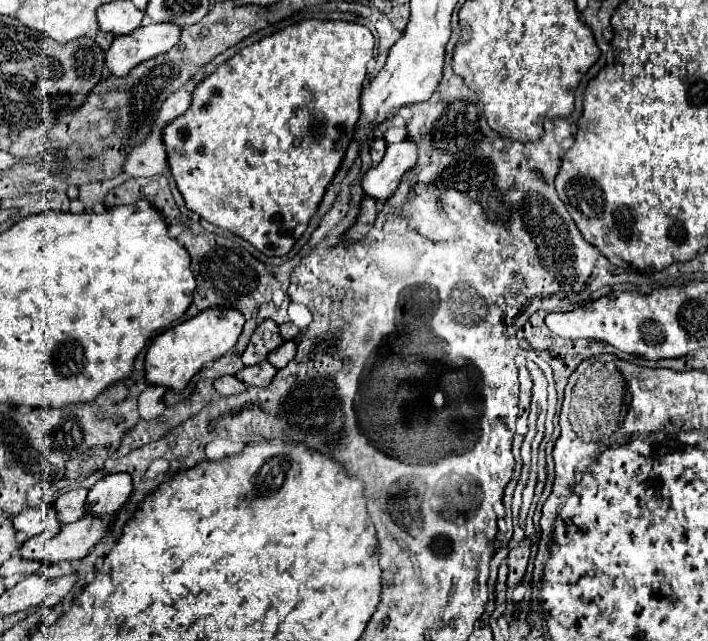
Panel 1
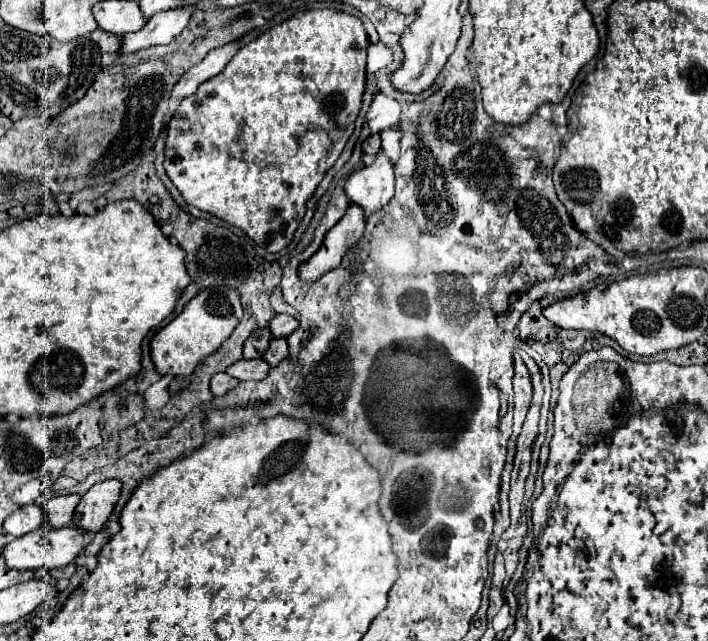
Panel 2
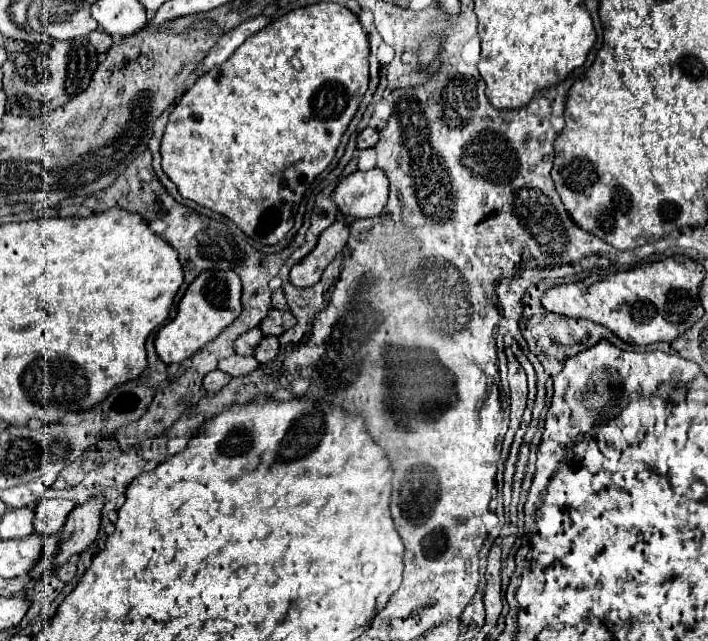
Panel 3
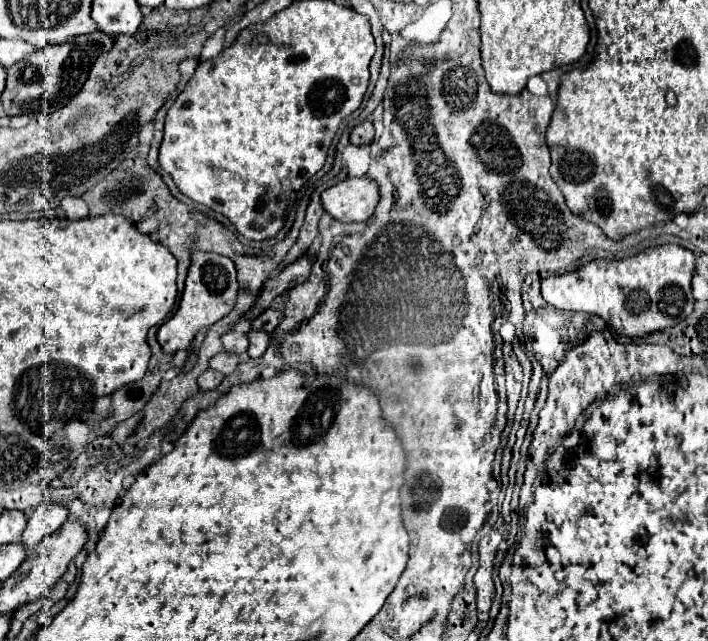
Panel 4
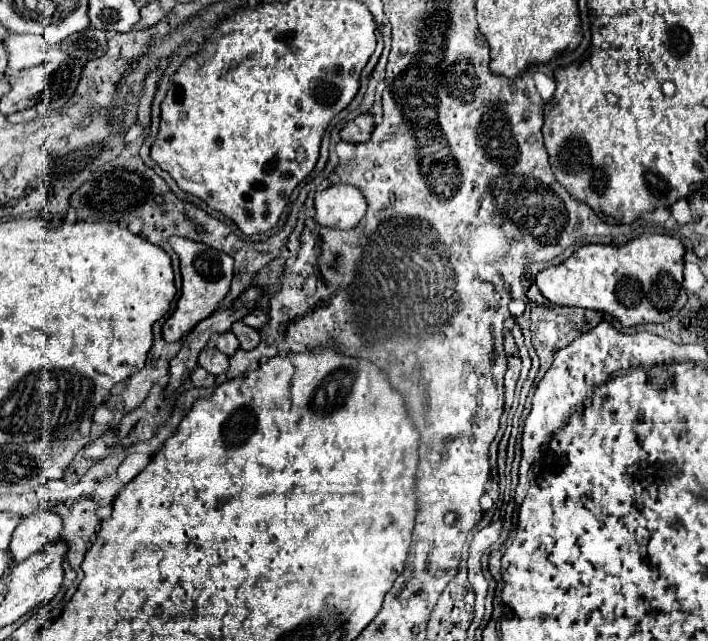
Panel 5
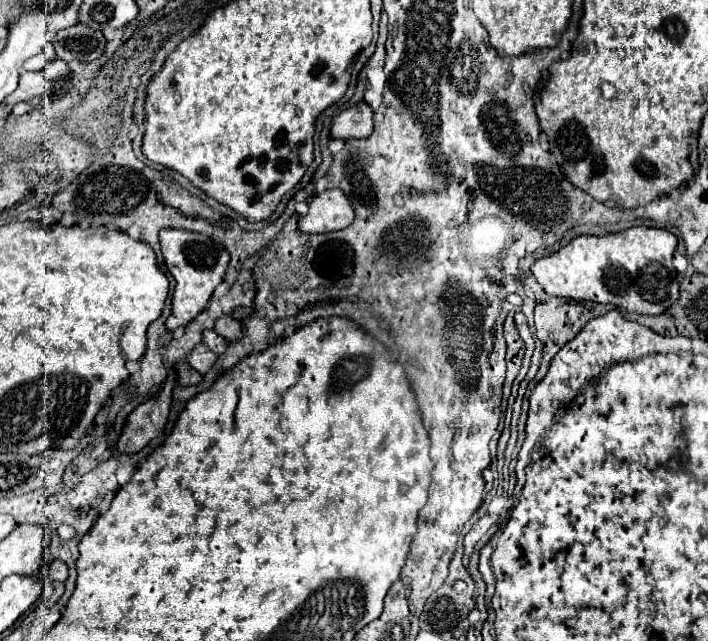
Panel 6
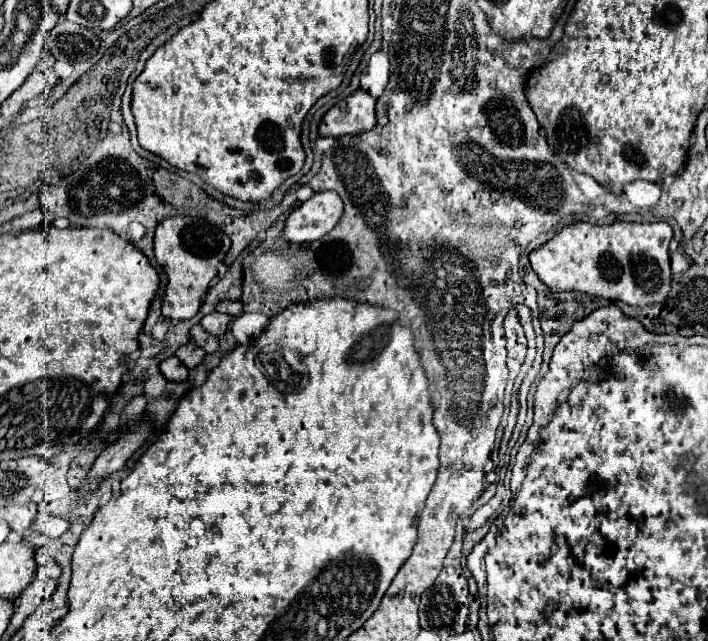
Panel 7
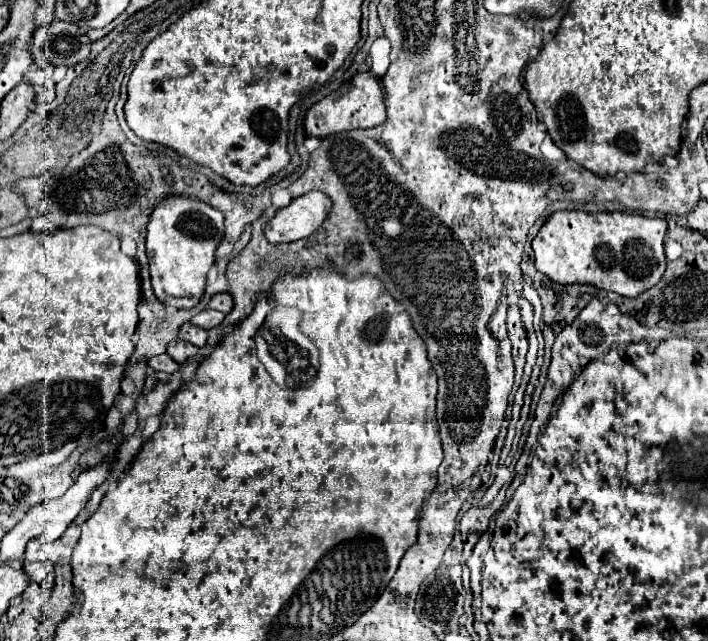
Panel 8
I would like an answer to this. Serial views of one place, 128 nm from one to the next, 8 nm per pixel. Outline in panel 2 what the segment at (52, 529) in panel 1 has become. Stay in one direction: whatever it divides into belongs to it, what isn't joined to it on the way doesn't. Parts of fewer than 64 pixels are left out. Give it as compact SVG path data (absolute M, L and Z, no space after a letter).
M38 504L22 506L4 520L4 532L12 536L24 536L40 526L44 526L44 510Z

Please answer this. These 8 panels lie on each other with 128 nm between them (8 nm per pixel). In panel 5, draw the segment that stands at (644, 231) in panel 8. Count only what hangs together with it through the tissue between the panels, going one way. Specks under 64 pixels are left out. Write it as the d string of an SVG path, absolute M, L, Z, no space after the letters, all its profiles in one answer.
M640 234L622 246L586 244L566 262L536 274L540 292L558 306L580 306L608 312L624 326L668 322L684 304L684 246L676 236Z

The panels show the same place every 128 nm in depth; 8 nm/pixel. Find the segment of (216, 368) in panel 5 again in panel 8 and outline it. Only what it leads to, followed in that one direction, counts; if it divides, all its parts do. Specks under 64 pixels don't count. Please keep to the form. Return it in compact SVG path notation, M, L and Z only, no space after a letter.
M174 340L174 342L170 342L170 344L168 344L166 354L170 354L178 364L184 364L190 356L198 354L198 348L196 348L194 344L184 342L184 340Z

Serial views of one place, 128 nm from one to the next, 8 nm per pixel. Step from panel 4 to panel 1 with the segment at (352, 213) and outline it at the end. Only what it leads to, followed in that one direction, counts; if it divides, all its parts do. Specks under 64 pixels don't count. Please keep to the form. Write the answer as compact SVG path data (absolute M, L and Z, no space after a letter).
M404 140L400 144L390 144L380 164L372 166L360 180L366 196L376 202L386 202L396 192L400 178L408 168L416 164L416 144Z

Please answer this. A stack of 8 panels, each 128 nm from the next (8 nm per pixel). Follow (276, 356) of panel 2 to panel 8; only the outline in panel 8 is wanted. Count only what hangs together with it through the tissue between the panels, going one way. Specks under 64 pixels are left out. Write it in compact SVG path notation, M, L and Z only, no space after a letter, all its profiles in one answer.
M208 308L208 310L200 312L200 314L196 314L190 322L196 324L196 326L200 326L200 328L204 328L204 330L210 330L210 328L218 326L222 320L224 320L224 314L222 314L222 312Z

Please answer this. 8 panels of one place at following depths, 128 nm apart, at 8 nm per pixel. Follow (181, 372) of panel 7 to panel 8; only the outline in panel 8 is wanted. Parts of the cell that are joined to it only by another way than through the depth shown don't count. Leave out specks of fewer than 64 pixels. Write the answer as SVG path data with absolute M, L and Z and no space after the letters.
M168 354L152 356L152 358L148 360L148 366L154 368L154 370L160 370L160 372L168 372L168 374L172 374L172 372L176 372L176 370L180 368Z

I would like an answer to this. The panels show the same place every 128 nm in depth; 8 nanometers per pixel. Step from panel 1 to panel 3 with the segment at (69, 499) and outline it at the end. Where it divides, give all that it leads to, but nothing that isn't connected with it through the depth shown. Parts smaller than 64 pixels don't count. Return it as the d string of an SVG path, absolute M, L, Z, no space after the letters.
M42 500L36 508L36 518L34 518L34 532L44 536L44 538L52 538L56 534L60 534L60 528L64 526L70 510L76 504L70 500Z

